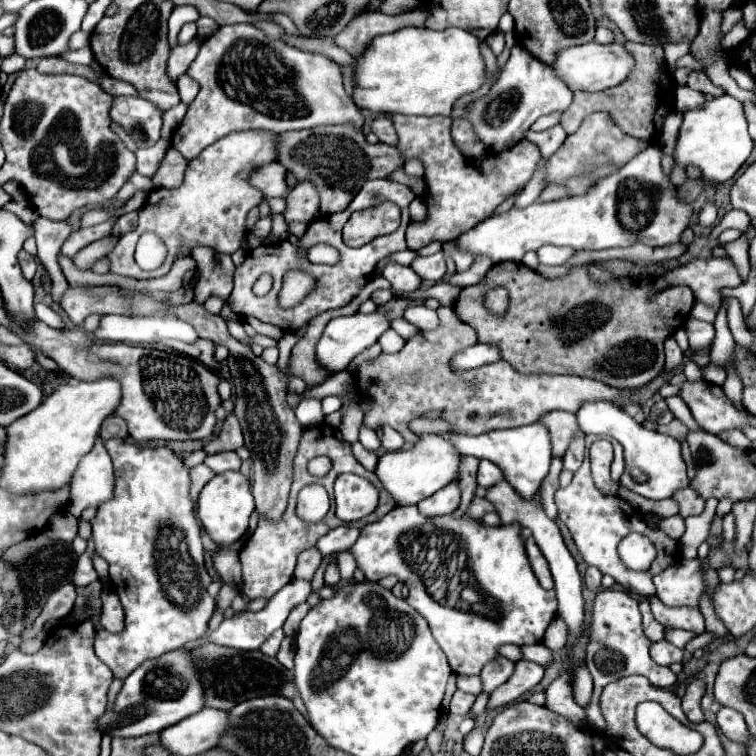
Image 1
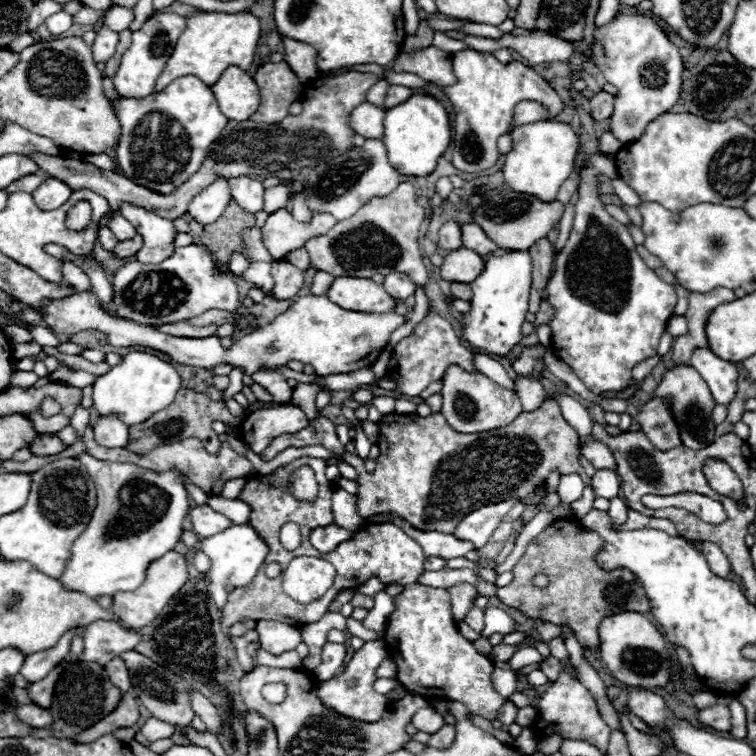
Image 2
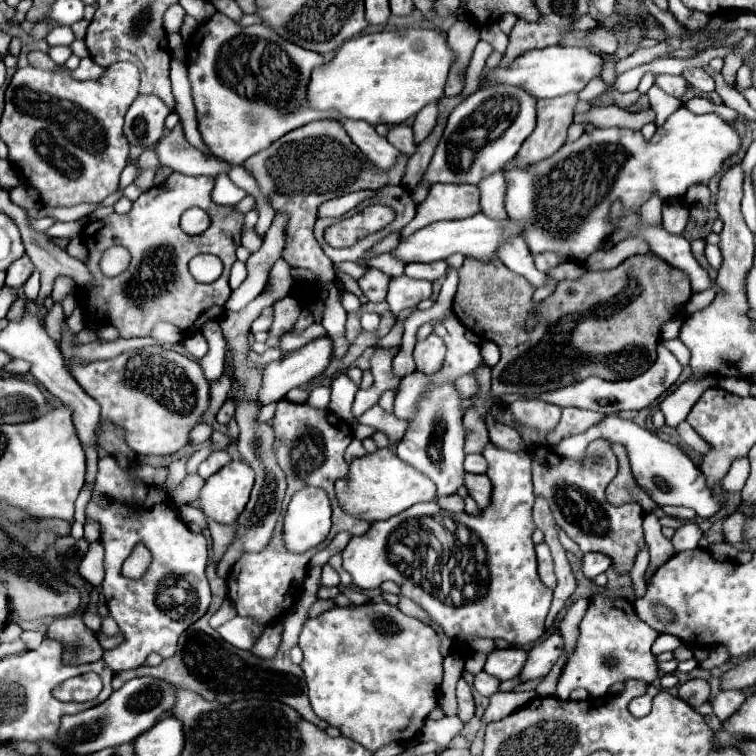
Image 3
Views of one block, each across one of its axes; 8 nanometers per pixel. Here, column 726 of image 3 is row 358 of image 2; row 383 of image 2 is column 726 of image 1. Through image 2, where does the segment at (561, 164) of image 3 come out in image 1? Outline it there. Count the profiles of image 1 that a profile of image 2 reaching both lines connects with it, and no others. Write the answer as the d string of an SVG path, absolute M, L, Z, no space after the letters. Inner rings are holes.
M724 94L714 100L706 100L700 108L684 112L684 122L678 132L678 142L674 150L676 164L688 168L696 166L702 172L702 178L708 182L726 182L730 180L740 166L748 160L752 152L752 138L748 134L748 124L742 112L742 102Z

